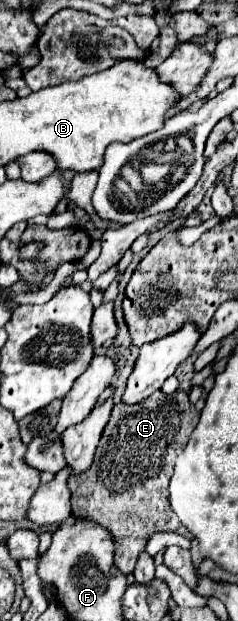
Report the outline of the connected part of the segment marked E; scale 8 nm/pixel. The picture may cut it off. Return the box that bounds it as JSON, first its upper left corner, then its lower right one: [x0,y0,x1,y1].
[67,390,199,574]

